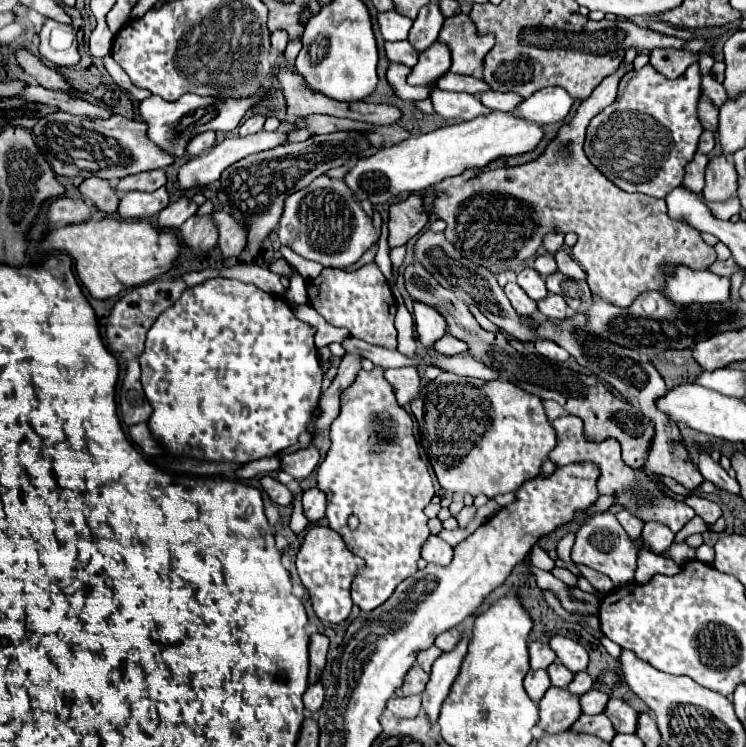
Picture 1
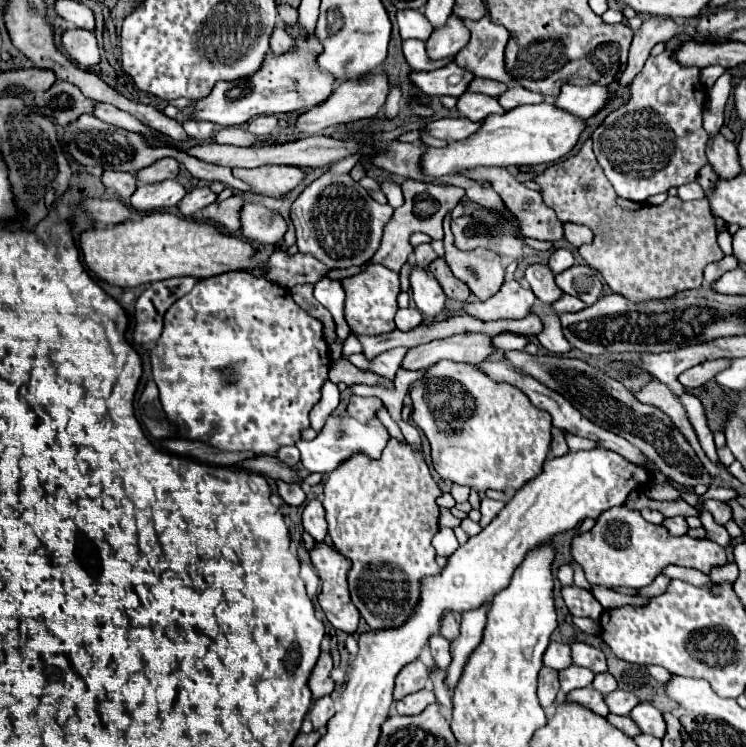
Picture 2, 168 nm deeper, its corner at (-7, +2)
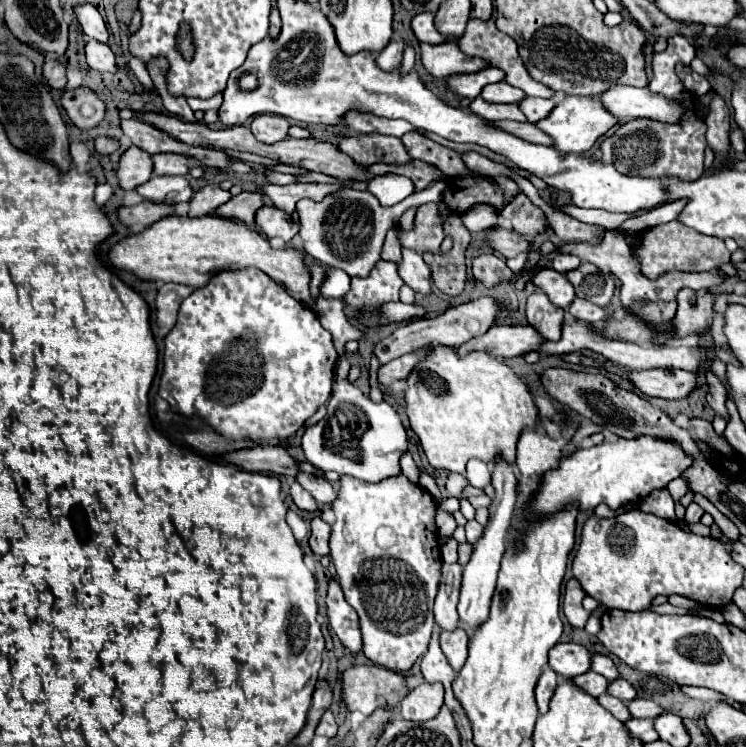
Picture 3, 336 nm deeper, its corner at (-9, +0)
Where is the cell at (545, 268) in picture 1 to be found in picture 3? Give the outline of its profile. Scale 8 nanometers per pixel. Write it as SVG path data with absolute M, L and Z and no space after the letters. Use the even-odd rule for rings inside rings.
M559 253L559 255L553 257L553 269L559 271L559 273L567 273L567 271L579 267L579 263L581 263L581 261L579 261L579 257L575 257L575 255Z

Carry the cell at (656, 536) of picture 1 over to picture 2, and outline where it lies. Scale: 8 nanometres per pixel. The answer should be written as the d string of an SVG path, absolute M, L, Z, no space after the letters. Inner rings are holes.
M669 517L669 519L665 519L663 523L661 523L671 535L685 535L687 533L687 523L685 523L685 517Z

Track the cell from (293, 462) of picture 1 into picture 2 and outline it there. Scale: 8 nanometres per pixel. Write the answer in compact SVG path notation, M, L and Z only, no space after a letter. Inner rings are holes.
M335 411L321 433L317 433L317 437L313 441L299 441L297 449L301 451L301 463L309 473L331 473L343 459L351 457L355 451L363 451L367 455L371 455L373 459L377 459L383 451L383 447L387 445L389 433L387 429L381 425L379 419L371 421L371 425L363 425L355 419L351 419L347 413L341 413L343 417L339 417L339 413Z

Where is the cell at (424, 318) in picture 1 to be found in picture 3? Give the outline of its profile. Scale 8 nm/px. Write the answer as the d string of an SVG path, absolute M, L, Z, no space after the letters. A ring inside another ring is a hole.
M401 249L403 257L397 263L397 271L399 277L419 295L427 297L433 291L433 281L431 281L431 271L427 269L427 263L423 261L423 257L413 251L413 249Z

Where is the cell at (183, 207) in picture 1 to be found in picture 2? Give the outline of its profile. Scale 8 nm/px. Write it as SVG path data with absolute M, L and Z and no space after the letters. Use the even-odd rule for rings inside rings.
M199 187L199 189L193 189L191 193L187 193L181 203L179 203L179 213L187 219L193 219L199 215L199 211L211 203L215 203L217 195L209 189L209 187Z

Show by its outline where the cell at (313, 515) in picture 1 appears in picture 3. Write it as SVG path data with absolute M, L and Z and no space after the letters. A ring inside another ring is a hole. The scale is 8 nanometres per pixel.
M315 517L311 521L311 537L309 537L309 545L315 555L329 555L329 535L331 527L321 517Z

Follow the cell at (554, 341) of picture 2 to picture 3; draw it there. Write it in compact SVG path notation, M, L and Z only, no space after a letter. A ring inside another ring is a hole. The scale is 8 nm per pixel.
M539 291L527 299L527 321L533 325L545 339L559 341L561 325L565 311L549 301L549 297Z

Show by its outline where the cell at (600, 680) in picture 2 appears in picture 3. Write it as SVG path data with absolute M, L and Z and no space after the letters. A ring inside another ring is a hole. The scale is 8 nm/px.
M625 679L611 681L611 683L609 683L607 693L609 693L609 695L613 695L613 697L617 697L617 699L621 699L621 701L625 701L625 703L629 703L629 701L633 701L633 699L637 697L637 691L635 691L635 689L633 689L633 685L631 685L631 683L627 683Z

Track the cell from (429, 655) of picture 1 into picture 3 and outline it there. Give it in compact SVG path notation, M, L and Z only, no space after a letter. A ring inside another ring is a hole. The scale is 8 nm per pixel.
M459 627L455 631L441 631L441 649L455 671L459 671L467 659L467 641L467 633Z

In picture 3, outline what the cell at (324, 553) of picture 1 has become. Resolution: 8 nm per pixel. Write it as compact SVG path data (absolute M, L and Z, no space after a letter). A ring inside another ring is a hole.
M337 581L329 583L327 609L329 609L329 625L333 627L335 635L341 639L341 643L345 645L345 649L351 655L357 655L361 651L359 617L357 617L355 609L345 601Z

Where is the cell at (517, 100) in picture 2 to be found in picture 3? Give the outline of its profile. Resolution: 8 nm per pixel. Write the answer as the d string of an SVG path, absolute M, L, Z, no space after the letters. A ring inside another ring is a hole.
M559 95L555 99L537 99L537 97L525 97L525 101L521 101L521 111L527 115L529 123L537 123L549 117L549 113L553 111L553 105L559 103Z

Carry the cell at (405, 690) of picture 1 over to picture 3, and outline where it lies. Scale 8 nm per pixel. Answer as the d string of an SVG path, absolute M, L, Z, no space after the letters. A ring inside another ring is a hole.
M349 667L341 673L341 701L347 711L371 715L377 707L397 707L409 693L407 679L383 667Z

